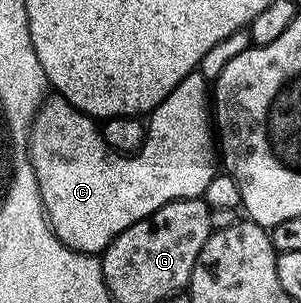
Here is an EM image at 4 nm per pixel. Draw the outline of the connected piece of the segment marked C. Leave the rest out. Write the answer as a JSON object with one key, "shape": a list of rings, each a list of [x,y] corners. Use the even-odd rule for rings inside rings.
{"shape":[[[198,72],[180,80],[177,88],[149,115],[145,139],[140,149],[129,156],[111,150],[102,139],[102,131],[95,119],[77,110],[61,96],[47,97],[30,126],[30,163],[50,228],[65,246],[82,254],[101,255],[107,244],[124,232],[124,228],[136,224],[136,220],[144,220],[156,212],[156,208],[172,200],[203,197],[216,173],[214,162],[216,166],[212,98],[208,93],[207,79]]]}

